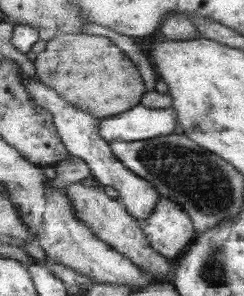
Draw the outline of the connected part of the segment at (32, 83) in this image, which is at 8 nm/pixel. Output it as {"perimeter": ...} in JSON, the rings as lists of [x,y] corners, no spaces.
{"perimeter":[[[23,75],[22,80],[24,80],[24,87],[27,88],[28,96],[31,96],[32,100],[36,101],[41,108],[52,113],[52,120],[55,122],[61,142],[68,149],[68,153],[85,161],[93,173],[94,180],[103,187],[115,188],[119,192],[117,200],[127,207],[127,212],[135,217],[136,221],[147,219],[149,213],[153,214],[155,205],[160,198],[159,192],[147,180],[130,172],[120,160],[116,159],[108,147],[108,142],[99,134],[99,119],[91,116],[91,113],[67,104],[53,88],[48,87],[38,79]]]}

